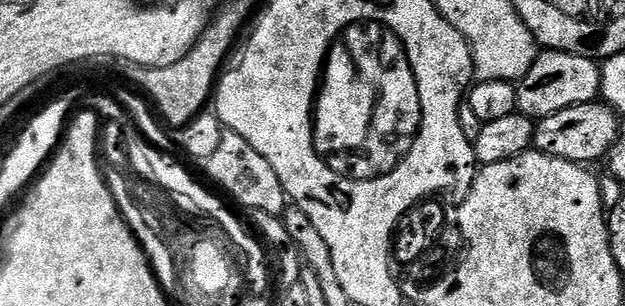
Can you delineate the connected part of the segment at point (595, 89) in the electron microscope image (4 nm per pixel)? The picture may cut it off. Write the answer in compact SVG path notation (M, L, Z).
M555 51L541 52L528 74L516 85L516 108L530 118L539 119L575 105L596 101L601 96L600 71L601 66L591 57Z

